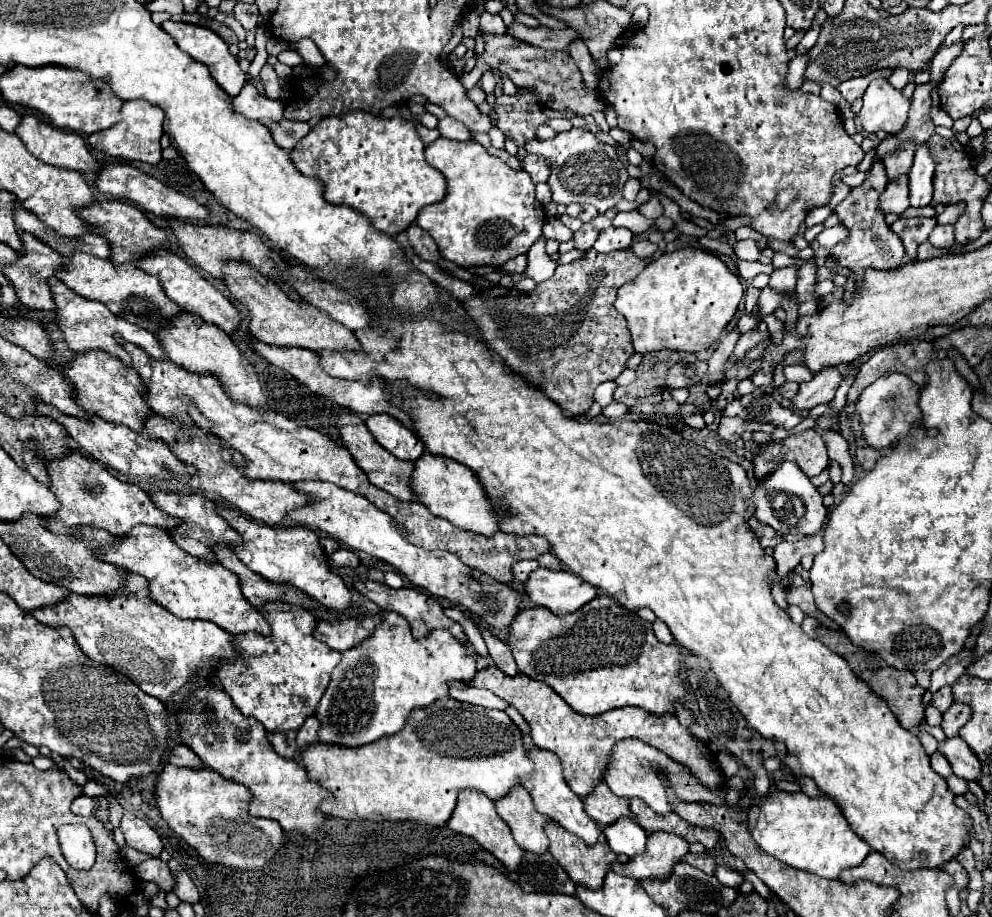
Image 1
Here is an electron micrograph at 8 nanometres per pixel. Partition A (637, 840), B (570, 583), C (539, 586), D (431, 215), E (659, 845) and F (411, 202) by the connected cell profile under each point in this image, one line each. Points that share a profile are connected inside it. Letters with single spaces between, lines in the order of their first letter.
A
B C
D
E
F

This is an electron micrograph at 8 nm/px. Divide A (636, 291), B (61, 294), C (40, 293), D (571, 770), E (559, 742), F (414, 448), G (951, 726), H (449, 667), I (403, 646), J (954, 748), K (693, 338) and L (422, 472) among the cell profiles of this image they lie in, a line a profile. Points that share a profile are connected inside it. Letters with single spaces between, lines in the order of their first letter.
A K
B
C
D E
F
G
H I
J
L

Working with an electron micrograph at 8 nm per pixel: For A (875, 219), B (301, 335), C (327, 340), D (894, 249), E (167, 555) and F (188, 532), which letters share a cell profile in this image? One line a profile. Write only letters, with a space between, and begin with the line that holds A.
A D
B C
E
F

